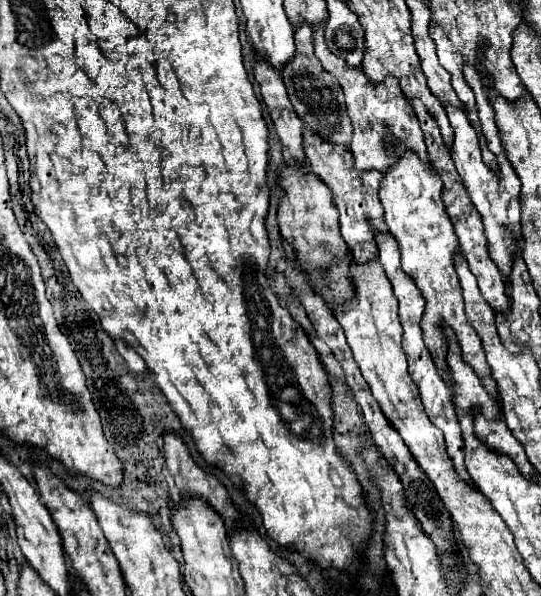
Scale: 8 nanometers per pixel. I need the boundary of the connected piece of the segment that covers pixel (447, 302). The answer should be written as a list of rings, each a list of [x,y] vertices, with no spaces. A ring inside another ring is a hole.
[[[404,151],[400,159],[386,171],[382,183],[380,183],[380,201],[384,207],[384,217],[390,233],[398,239],[400,253],[402,253],[402,271],[406,271],[416,287],[422,291],[422,297],[426,299],[426,309],[422,317],[422,331],[426,347],[432,351],[434,363],[438,365],[438,371],[446,385],[452,389],[450,373],[446,369],[446,343],[442,337],[440,325],[454,327],[456,337],[462,347],[462,359],[474,367],[482,383],[488,387],[490,393],[498,393],[498,387],[494,385],[494,379],[490,377],[490,367],[484,359],[484,349],[480,343],[480,337],[472,329],[472,325],[466,319],[464,313],[464,299],[462,289],[458,285],[458,277],[454,273],[452,255],[458,249],[458,237],[454,237],[454,227],[450,225],[450,219],[446,217],[442,199],[442,181],[414,151]]]

